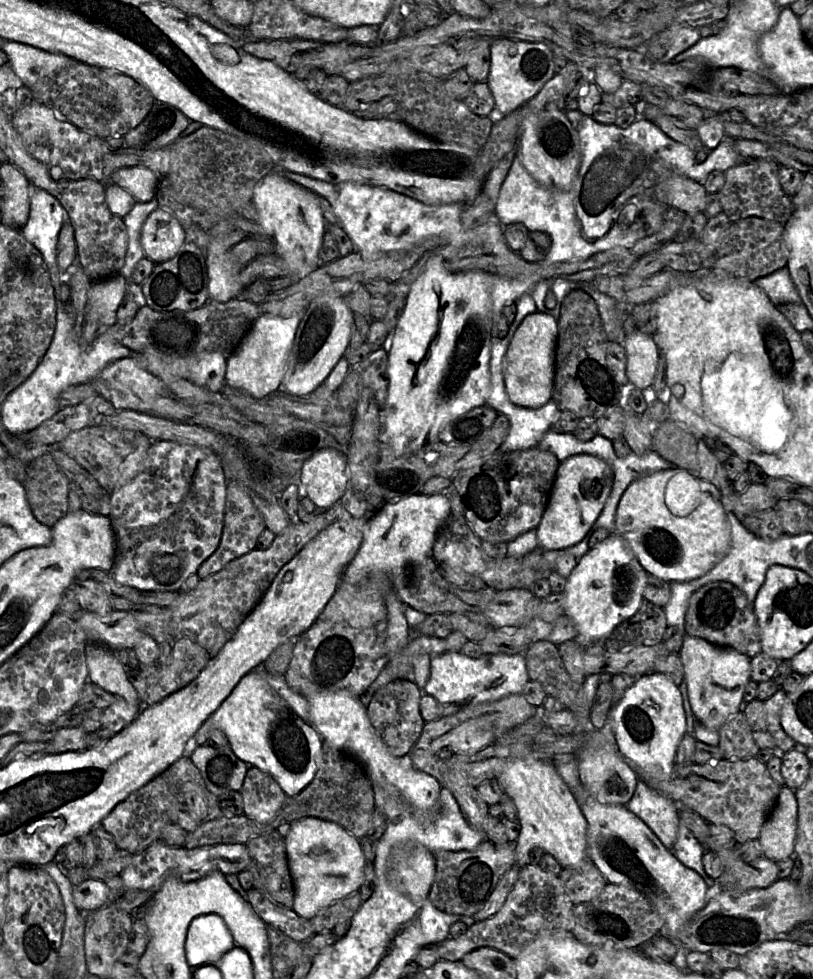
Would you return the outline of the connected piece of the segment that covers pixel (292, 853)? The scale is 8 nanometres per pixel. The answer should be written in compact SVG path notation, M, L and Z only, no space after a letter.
M302 818L290 825L285 844L295 892L293 910L310 920L320 910L359 891L365 879L366 859L360 840L336 823Z

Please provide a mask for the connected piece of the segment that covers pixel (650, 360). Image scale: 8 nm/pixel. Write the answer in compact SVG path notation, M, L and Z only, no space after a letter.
M633 331L622 339L626 352L629 384L639 390L651 389L662 356L651 335Z

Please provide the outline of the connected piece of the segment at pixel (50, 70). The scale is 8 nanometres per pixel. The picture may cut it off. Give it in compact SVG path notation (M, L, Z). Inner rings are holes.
M4 41L1 50L9 59L8 65L28 88L44 77L55 75L73 61L63 54L12 41Z

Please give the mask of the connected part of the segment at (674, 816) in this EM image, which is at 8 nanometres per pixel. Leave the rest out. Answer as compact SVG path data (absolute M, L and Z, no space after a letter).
M638 780L633 796L625 806L672 852L678 834L679 805L651 789L644 781Z

